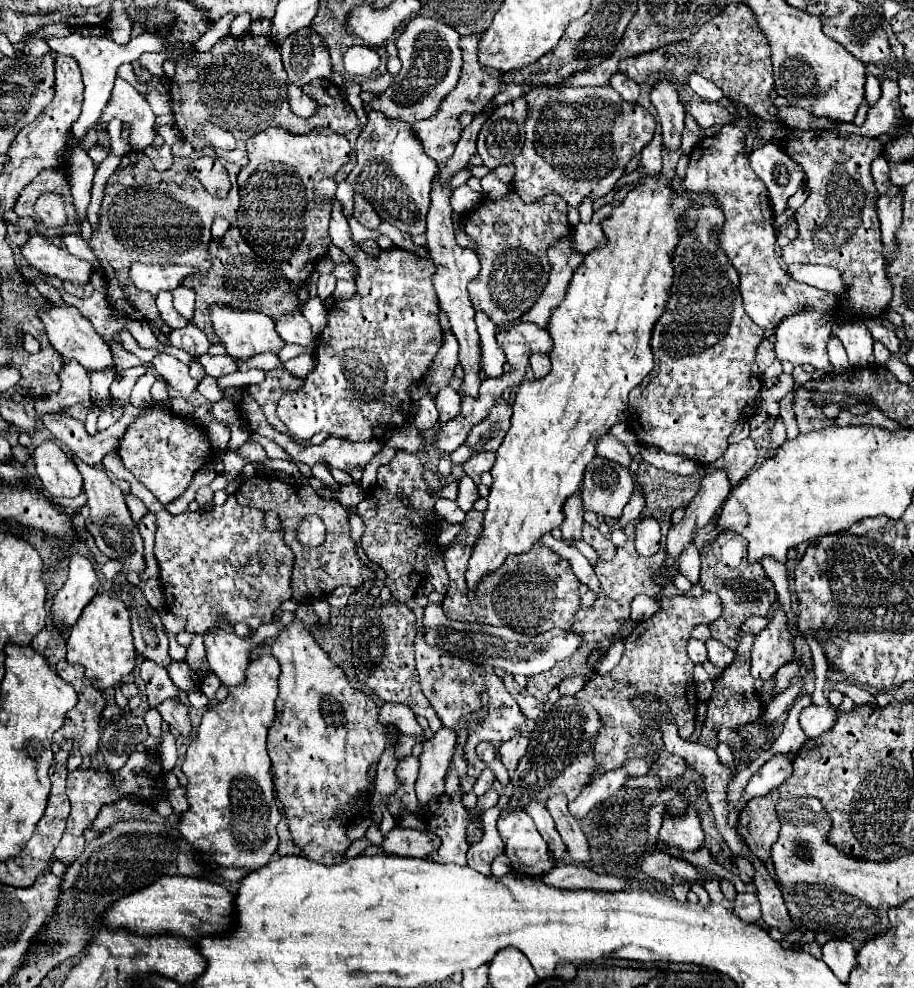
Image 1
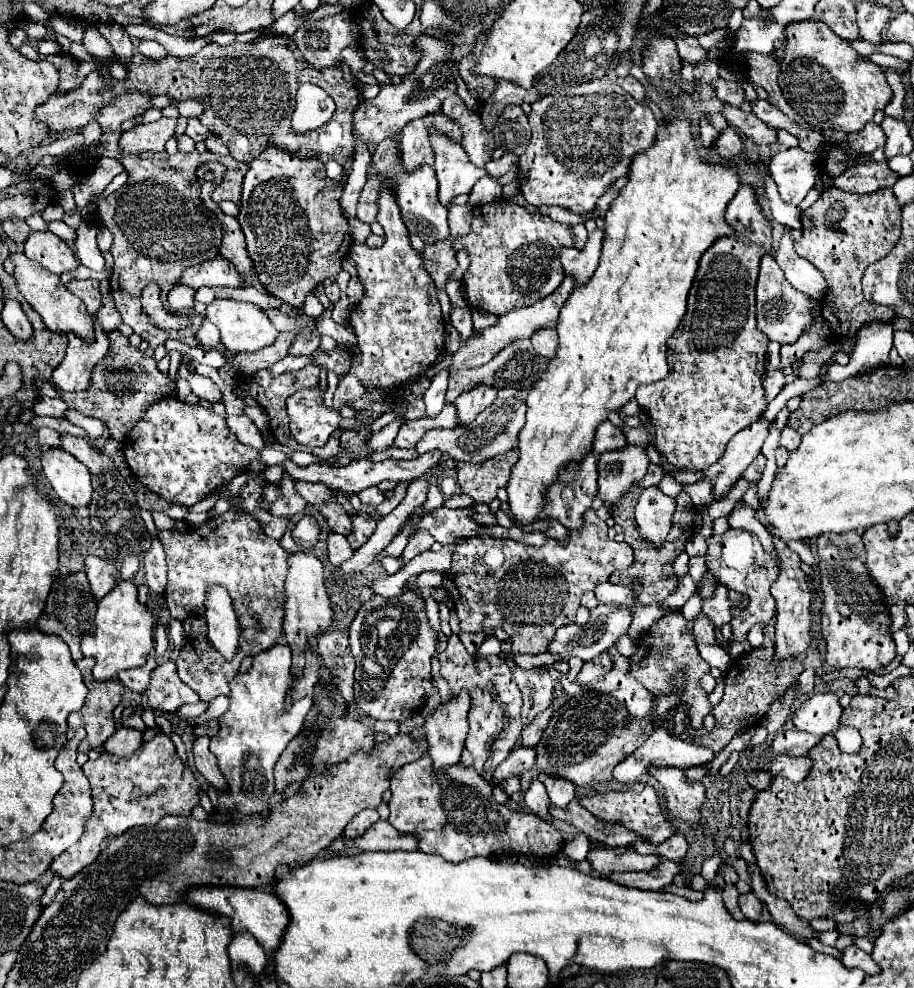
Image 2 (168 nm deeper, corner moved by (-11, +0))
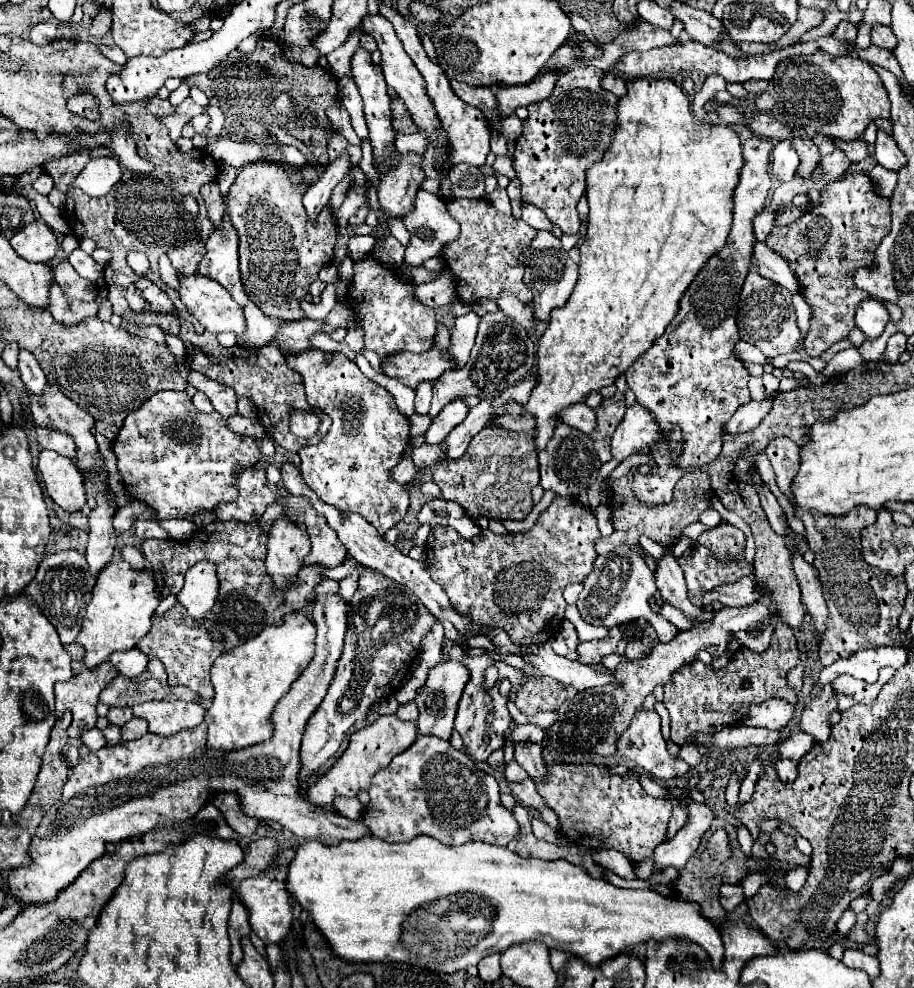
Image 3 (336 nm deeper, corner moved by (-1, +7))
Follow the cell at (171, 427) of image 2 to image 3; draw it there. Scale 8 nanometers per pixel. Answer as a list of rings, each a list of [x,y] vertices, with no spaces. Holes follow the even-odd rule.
[[[157,392],[153,394],[149,400],[145,400],[145,404],[141,404],[139,410],[131,412],[125,422],[123,422],[123,428],[119,430],[117,438],[115,438],[115,444],[113,444],[113,450],[117,454],[117,466],[119,466],[119,472],[123,476],[123,484],[125,488],[129,490],[129,494],[137,500],[143,500],[145,504],[149,504],[153,510],[157,510],[157,518],[163,520],[163,518],[183,518],[185,514],[197,514],[197,512],[203,512],[203,510],[215,510],[219,502],[231,502],[237,498],[237,488],[235,488],[235,468],[241,464],[241,466],[251,466],[251,464],[257,464],[261,460],[261,450],[259,450],[259,444],[255,442],[255,438],[251,436],[243,436],[243,434],[235,434],[227,428],[225,420],[221,414],[217,412],[197,412],[197,408],[193,406],[191,398],[187,396],[187,392]]]

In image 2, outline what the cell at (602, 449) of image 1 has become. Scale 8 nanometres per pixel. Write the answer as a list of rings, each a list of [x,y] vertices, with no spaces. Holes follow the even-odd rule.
[[[603,421],[595,429],[595,439],[593,439],[593,451],[595,453],[605,453],[605,451],[615,451],[625,447],[625,437],[623,433],[611,423]]]

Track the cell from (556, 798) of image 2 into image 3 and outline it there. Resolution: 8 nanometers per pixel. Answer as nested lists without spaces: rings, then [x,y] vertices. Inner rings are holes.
[[[517,744],[515,746],[515,760],[521,764],[521,768],[529,774],[529,778],[535,784],[547,782],[547,766],[541,756],[541,746],[537,744]]]

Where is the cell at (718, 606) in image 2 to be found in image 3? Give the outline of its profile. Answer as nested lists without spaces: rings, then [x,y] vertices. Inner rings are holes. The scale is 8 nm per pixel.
[[[745,576],[737,582],[731,584],[721,584],[713,590],[709,590],[705,594],[705,604],[713,604],[713,602],[721,602],[723,606],[749,606],[759,598],[759,594],[755,592],[755,578]]]

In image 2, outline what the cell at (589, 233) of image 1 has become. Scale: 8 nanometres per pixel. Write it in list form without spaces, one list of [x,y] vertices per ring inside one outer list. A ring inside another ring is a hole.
[[[595,229],[593,233],[589,233],[585,249],[579,251],[573,247],[563,247],[559,261],[561,261],[563,273],[573,277],[575,287],[581,287],[583,283],[587,283],[587,279],[591,279],[591,275],[595,273],[595,267],[601,255],[601,241],[603,241],[603,231]]]

